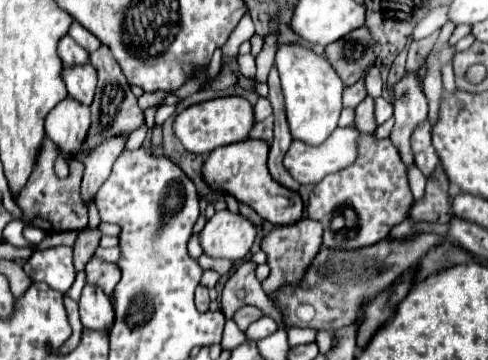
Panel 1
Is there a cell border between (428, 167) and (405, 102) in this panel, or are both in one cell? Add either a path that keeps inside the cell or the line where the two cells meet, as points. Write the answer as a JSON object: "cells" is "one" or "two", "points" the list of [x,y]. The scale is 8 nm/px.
{"cells":"two","points":[[415,164],[414,154],[411,148],[411,138],[412,135],[415,133],[416,127],[418,127],[418,125],[420,125],[422,121],[427,120]]}

